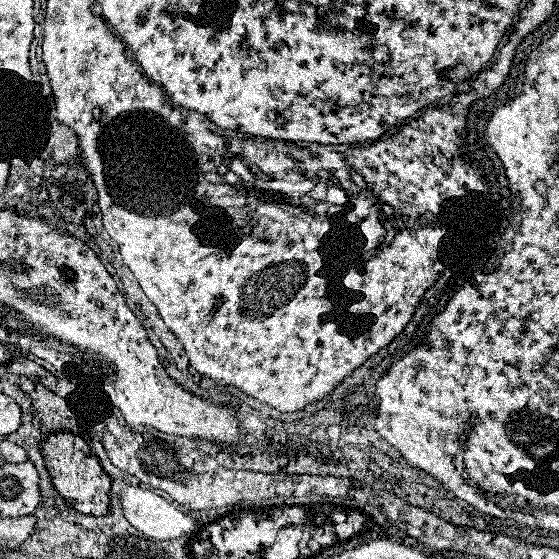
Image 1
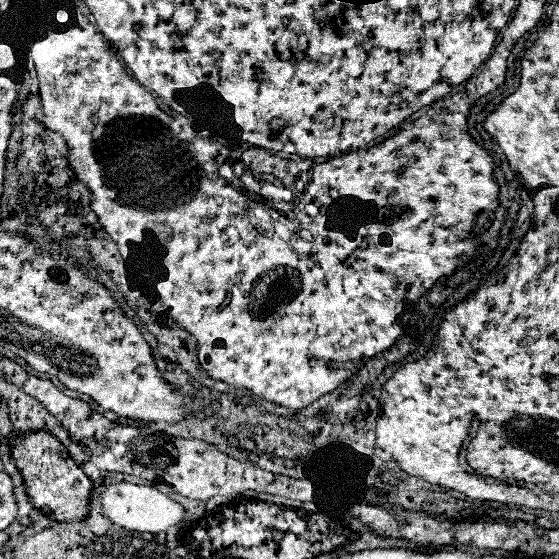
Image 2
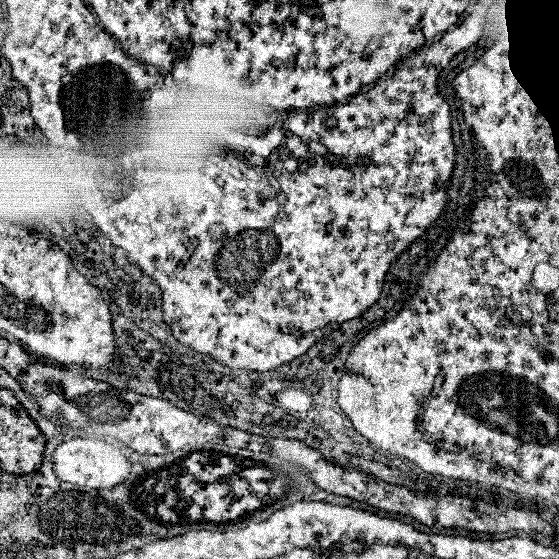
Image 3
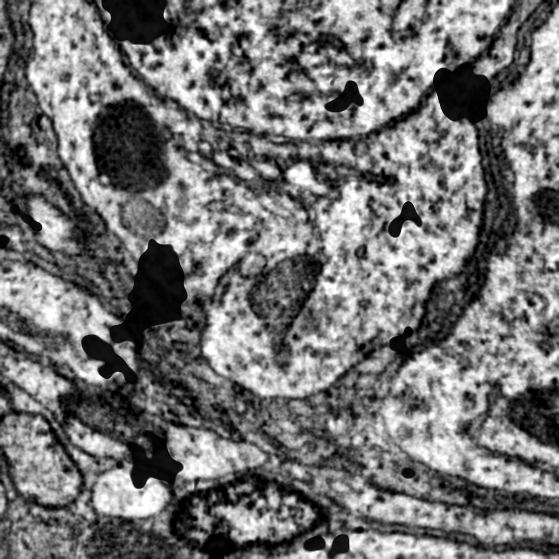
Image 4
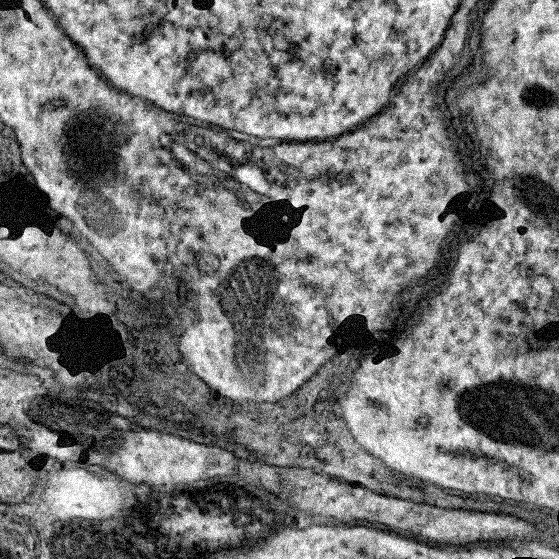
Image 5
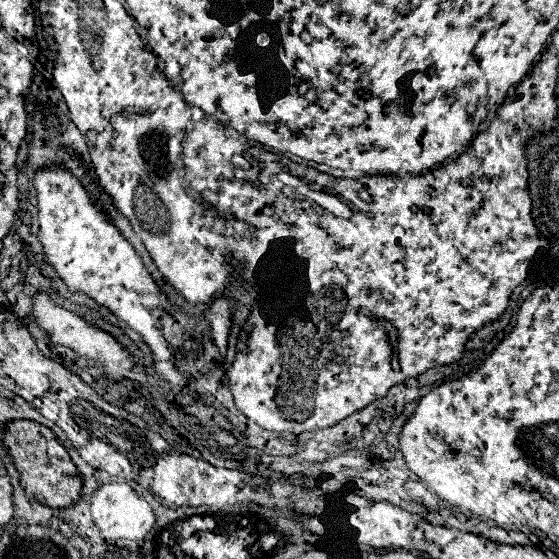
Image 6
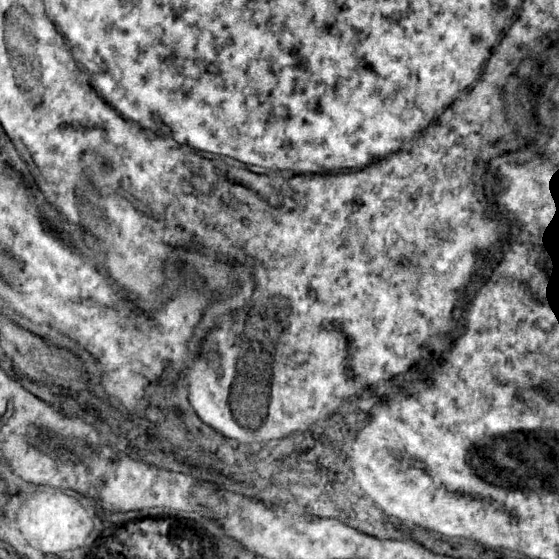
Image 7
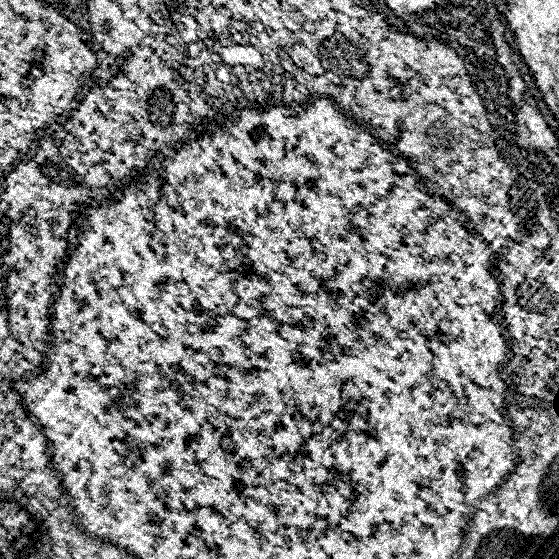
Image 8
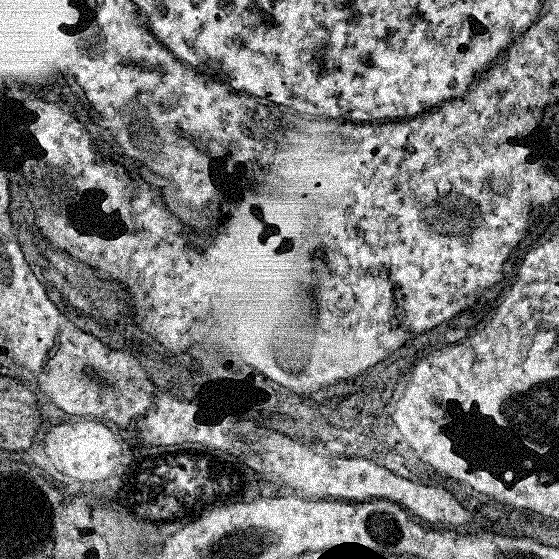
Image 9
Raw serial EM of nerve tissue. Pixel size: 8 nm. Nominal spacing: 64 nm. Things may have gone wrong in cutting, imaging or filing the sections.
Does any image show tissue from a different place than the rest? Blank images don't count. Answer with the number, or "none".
8

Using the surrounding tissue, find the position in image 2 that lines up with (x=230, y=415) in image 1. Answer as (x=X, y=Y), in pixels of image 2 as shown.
(x=240, y=408)

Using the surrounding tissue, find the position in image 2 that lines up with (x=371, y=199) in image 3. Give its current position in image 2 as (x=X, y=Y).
(x=398, y=236)

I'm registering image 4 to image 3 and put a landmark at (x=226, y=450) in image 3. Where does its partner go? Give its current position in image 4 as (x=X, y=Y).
(x=276, y=477)

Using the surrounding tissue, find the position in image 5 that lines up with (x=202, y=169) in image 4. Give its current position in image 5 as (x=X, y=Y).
(x=160, y=163)

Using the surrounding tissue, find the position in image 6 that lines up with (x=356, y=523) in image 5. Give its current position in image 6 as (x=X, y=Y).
(x=397, y=549)

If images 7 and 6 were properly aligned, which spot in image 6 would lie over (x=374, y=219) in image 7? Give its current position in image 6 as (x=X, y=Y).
(x=437, y=225)

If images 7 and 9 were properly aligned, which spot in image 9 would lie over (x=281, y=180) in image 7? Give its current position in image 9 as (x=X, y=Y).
(x=332, y=126)

